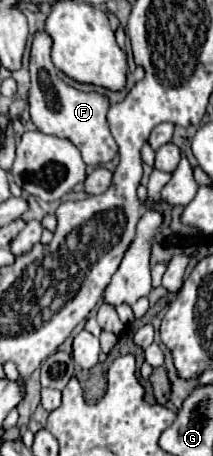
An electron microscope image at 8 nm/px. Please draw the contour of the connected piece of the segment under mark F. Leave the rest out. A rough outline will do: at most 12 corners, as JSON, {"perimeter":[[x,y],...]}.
{"perimeter":[[51,44],[31,46],[29,114],[87,166],[117,154],[109,98],[59,78]]}

